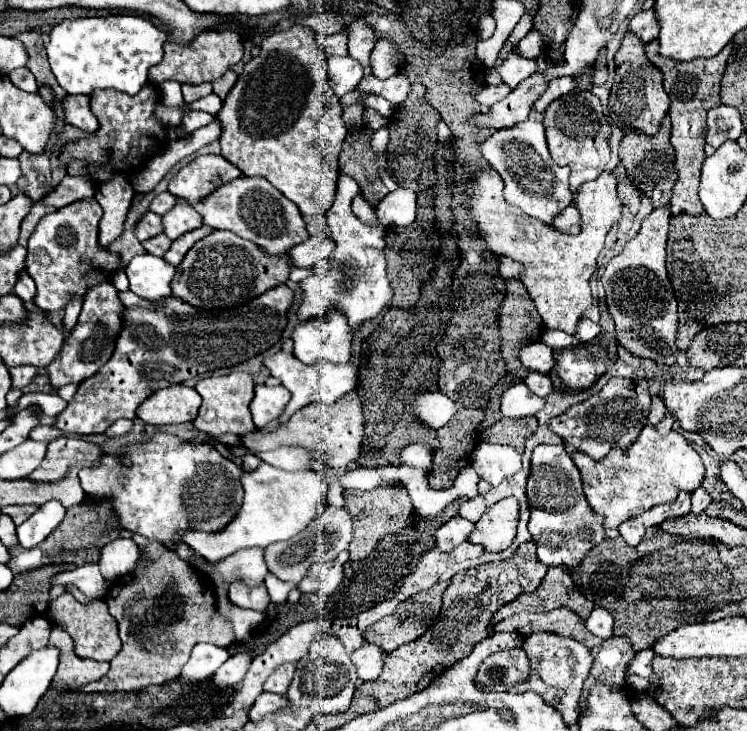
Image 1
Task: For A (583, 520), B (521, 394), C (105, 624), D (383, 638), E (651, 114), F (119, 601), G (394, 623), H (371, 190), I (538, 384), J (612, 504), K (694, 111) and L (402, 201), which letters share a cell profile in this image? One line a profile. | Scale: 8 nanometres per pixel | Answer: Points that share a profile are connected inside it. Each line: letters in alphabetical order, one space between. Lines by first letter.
A
B
C
D G
E
F
H
I
J
K
L

